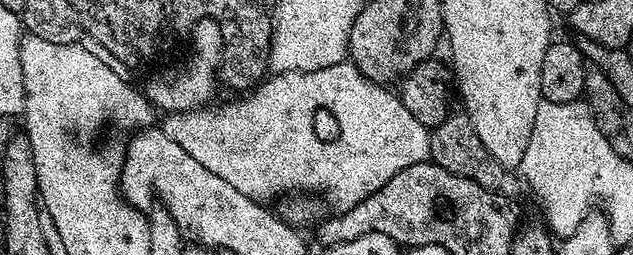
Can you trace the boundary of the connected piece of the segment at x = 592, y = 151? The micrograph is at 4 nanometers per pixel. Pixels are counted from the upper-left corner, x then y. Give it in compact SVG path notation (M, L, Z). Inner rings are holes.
M543 100L536 110L536 126L532 126L532 138L528 138L528 150L524 150L520 175L530 183L535 198L542 200L542 212L550 223L546 224L555 237L571 236L582 219L591 215L592 210L586 206L586 200L590 200L590 192L594 192L598 184L606 184L606 180L610 180L611 150L608 138L600 134L600 126L596 126L594 116L585 103L561 104ZM542 144L550 144L550 160L542 160Z

